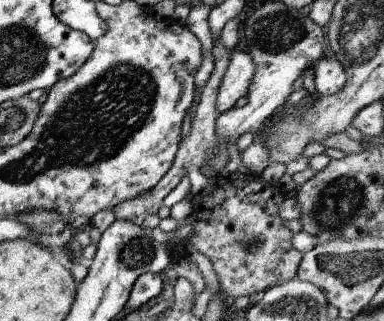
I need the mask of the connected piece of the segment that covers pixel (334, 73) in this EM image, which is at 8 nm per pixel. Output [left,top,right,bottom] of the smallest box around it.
[312,57,346,96]

